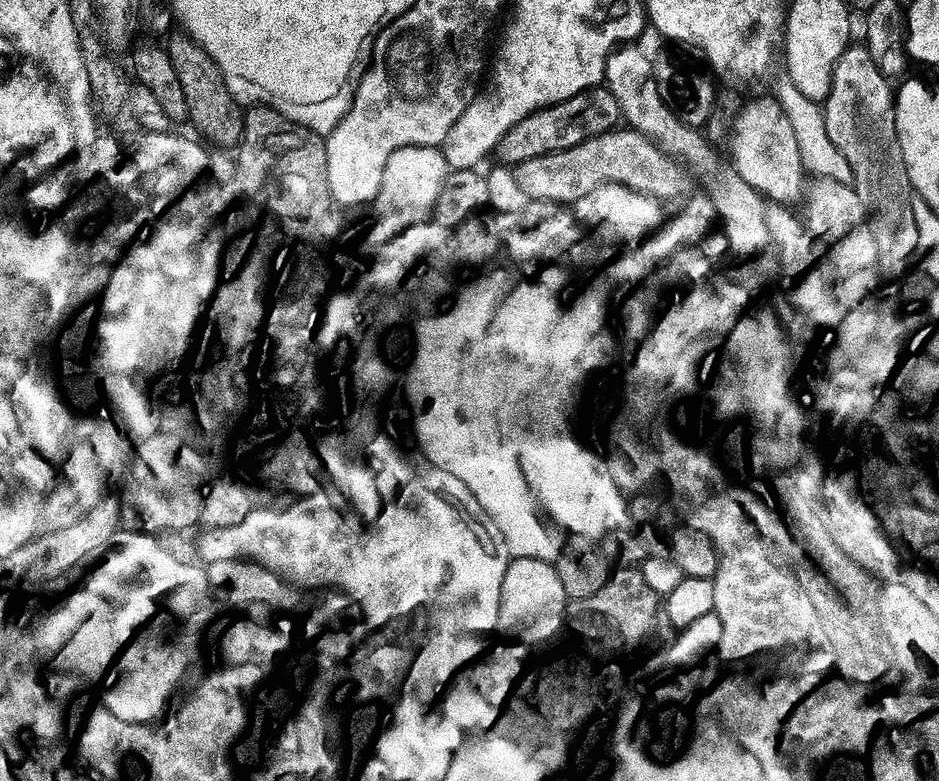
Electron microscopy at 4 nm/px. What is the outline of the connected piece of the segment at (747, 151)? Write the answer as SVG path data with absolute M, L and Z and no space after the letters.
M764 96L761 100L750 99L743 105L733 126L730 162L742 174L747 184L761 196L774 203L795 206L805 195L806 171L802 155L798 150L797 135L794 134L793 117L776 100Z

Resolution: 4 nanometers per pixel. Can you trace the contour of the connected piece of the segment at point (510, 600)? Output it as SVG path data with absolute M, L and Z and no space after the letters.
M513 559L502 582L499 631L505 632L509 641L518 644L537 646L548 644L551 640L553 643L564 631L564 616L569 603L566 590L562 590L562 581L556 573L555 563Z

